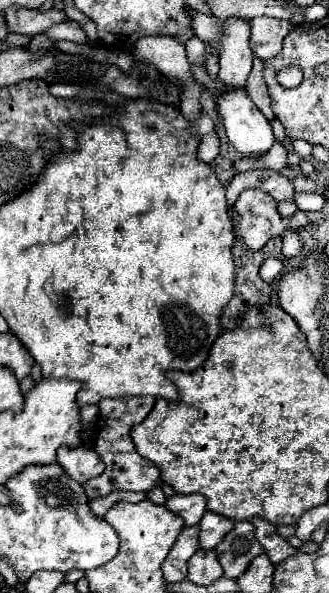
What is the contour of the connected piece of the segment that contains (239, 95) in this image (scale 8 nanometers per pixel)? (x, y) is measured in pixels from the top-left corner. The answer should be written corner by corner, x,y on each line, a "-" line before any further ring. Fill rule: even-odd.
229,88
217,100
217,104
227,130
227,138
237,152
253,156
271,150
275,144
271,124
249,100
243,88

